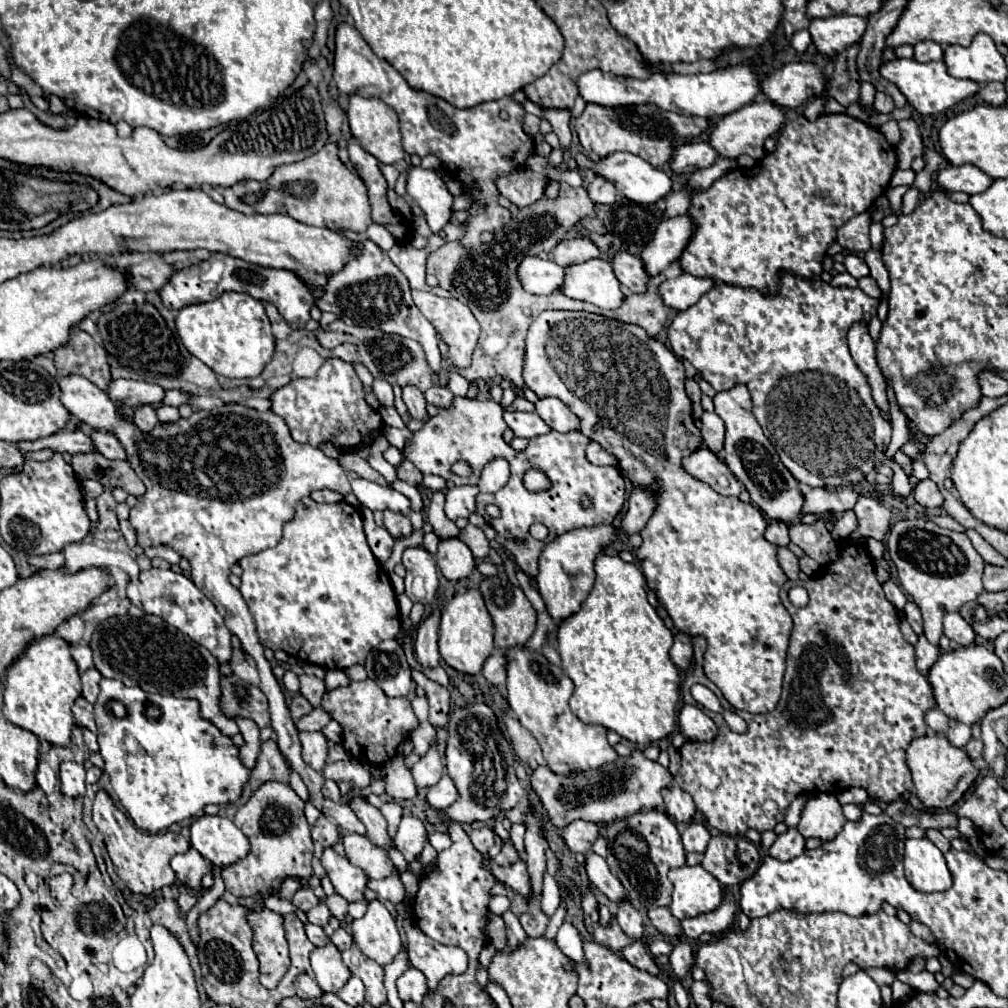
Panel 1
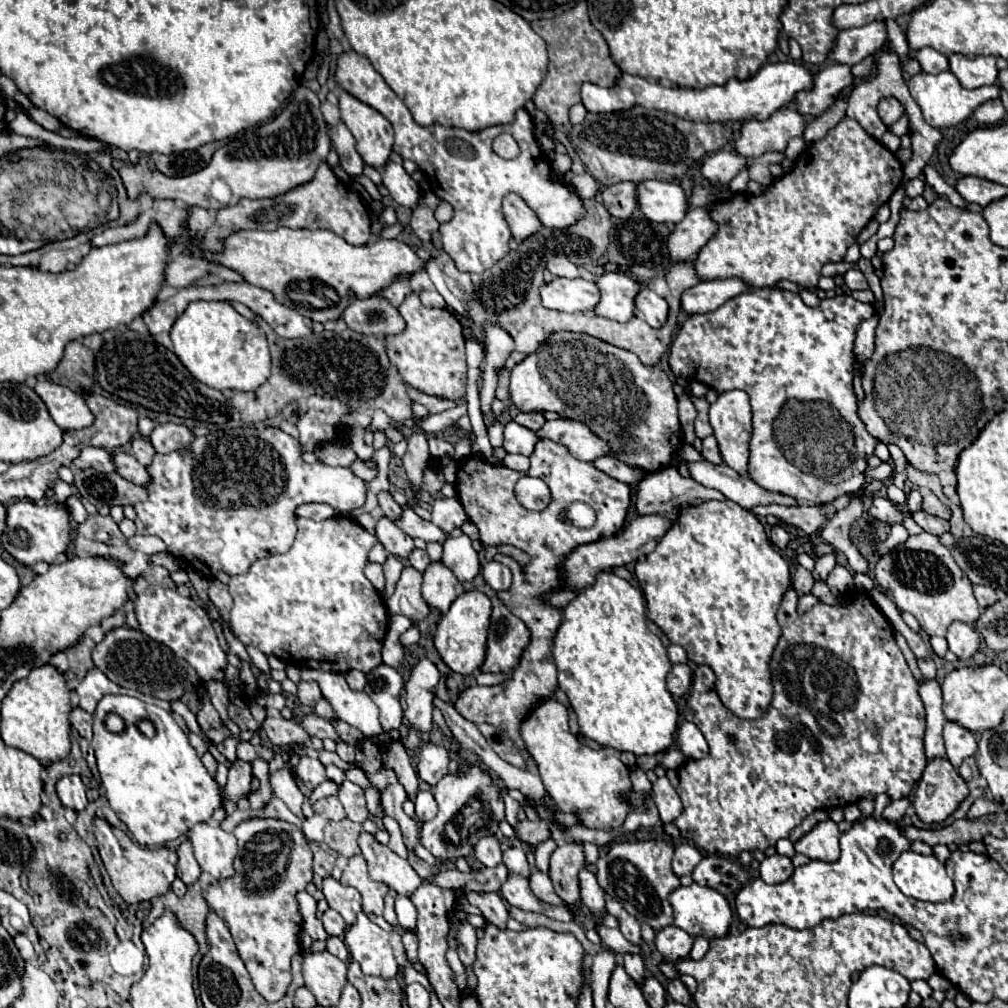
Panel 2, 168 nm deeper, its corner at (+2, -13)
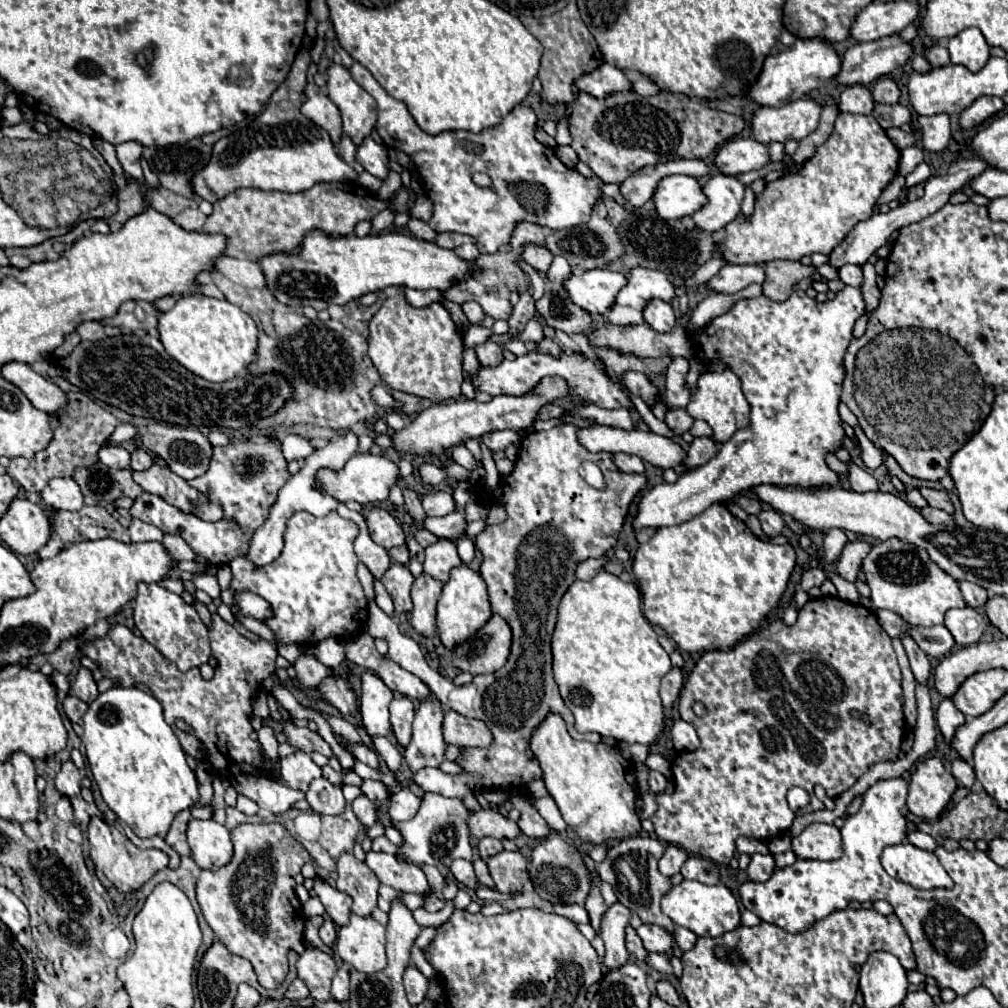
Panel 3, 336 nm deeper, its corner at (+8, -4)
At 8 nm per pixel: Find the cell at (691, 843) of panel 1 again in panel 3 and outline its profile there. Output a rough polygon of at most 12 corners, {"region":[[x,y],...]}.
{"region":[[669,844],[659,872],[671,878],[687,860],[687,852]]}

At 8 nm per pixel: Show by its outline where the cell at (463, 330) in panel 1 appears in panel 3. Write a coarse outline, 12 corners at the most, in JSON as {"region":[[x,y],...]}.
{"region":[[385,298],[369,322],[381,380],[461,396],[463,332],[441,302]]}

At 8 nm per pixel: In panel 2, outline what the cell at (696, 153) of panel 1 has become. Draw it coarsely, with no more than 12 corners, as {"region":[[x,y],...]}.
{"region":[[731,151],[703,159],[699,171],[711,183],[729,183],[747,159]]}

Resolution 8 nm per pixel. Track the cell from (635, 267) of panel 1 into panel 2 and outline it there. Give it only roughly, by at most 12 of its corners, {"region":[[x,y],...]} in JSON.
{"region":[[641,287],[635,311],[651,325],[667,321],[667,301]]}

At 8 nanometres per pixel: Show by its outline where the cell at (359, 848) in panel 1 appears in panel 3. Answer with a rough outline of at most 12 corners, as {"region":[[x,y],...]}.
{"region":[[353,854],[337,860],[337,890],[353,912],[377,906],[379,878]]}

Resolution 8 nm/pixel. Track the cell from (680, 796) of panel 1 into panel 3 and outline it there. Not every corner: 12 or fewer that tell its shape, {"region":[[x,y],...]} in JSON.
{"region":[[649,770],[649,788],[653,794],[665,790],[665,776]]}

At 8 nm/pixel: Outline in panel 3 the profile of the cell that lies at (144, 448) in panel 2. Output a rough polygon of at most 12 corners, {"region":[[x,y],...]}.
{"region":[[135,450],[131,470],[149,470],[153,460],[149,452]]}

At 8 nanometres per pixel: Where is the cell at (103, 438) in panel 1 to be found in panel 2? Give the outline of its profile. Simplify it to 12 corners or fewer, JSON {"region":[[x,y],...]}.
{"region":[[129,453],[111,455],[115,471],[135,485],[147,485],[149,475]]}

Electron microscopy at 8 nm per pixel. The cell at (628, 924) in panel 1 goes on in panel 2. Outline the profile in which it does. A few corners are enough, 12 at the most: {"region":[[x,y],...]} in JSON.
{"region":[[625,953],[623,967],[639,985],[645,977],[643,957]]}

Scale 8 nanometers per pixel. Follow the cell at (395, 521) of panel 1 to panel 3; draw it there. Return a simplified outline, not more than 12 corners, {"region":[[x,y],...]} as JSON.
{"region":[[383,506],[365,512],[373,542],[403,546],[405,534]]}

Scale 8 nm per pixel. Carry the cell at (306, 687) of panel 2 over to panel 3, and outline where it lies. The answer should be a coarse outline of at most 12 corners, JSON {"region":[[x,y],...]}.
{"region":[[313,654],[295,660],[297,680],[315,688],[331,674]]}

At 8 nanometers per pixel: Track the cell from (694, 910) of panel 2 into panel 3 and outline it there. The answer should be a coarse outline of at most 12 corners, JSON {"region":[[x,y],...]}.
{"region":[[683,880],[661,908],[697,936],[741,924],[741,906],[725,884]]}

